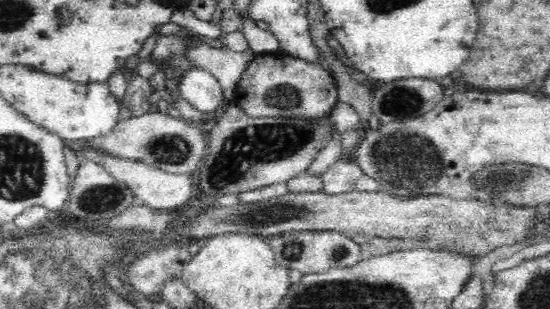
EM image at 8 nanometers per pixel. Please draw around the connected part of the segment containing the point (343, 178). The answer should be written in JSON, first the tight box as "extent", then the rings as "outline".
{"extent":[321,159,363,196],"outline":[[[345,159],[337,161],[321,176],[322,192],[337,196],[356,191],[357,180],[363,174],[361,167],[351,161]]]}

